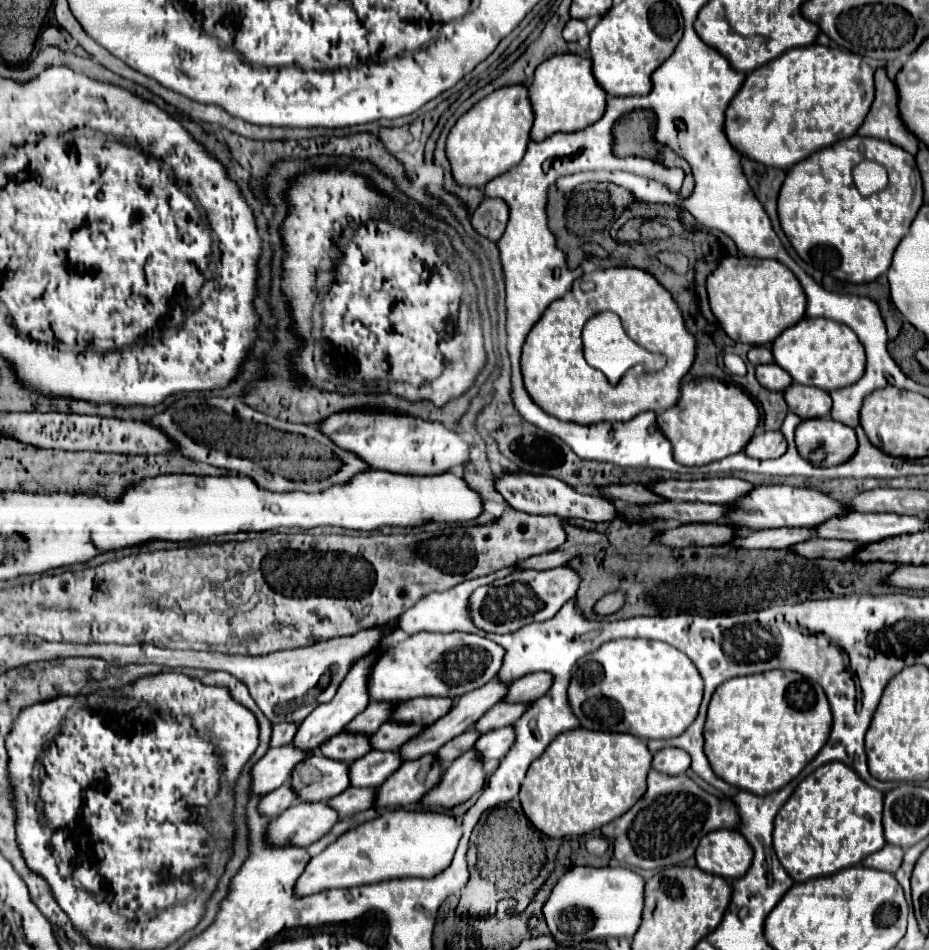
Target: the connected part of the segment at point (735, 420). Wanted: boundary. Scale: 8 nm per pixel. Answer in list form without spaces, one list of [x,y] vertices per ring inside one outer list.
[[[694,378],[686,382],[676,406],[658,414],[658,426],[672,444],[674,460],[682,466],[702,466],[742,452],[758,420],[756,404],[740,386],[724,384],[714,378]]]

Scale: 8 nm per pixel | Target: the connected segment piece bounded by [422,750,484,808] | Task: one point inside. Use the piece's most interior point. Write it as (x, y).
(464, 777)

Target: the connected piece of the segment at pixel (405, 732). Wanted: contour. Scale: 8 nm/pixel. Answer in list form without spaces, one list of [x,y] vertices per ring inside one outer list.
[[[388,722],[388,724],[382,724],[378,732],[370,736],[370,742],[374,750],[394,752],[400,748],[400,744],[404,744],[404,740],[416,736],[416,732],[420,732],[420,726],[404,726],[404,724]]]

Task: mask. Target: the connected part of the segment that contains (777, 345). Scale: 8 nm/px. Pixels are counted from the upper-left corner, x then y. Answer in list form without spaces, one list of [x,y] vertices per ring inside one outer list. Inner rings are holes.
[[[804,316],[798,324],[784,330],[776,342],[772,342],[774,362],[784,368],[794,383],[818,386],[824,390],[836,390],[858,382],[864,374],[866,356],[858,336],[840,322],[828,318]]]

